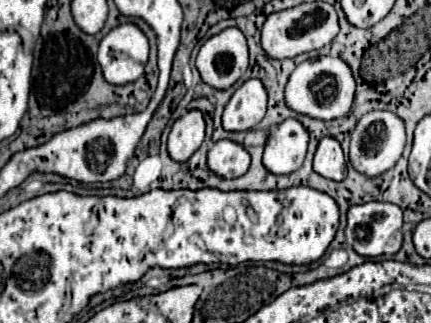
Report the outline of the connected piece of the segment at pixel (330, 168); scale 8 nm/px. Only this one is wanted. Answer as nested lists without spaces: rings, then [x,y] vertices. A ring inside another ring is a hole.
[[[323,137],[319,141],[315,159],[313,159],[313,169],[333,181],[341,181],[347,175],[347,161],[343,155],[343,149],[335,137]]]

